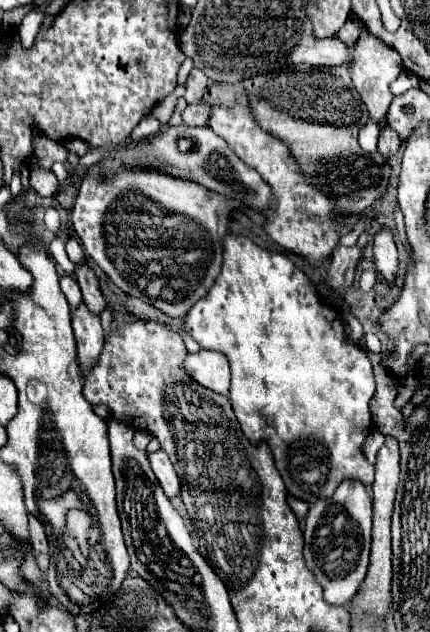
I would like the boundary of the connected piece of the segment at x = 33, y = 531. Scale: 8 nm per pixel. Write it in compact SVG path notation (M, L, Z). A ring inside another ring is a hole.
M30 514L28 530L30 530L30 540L32 540L32 546L34 546L34 552L36 554L48 554L48 538L46 538L44 526L34 514Z

